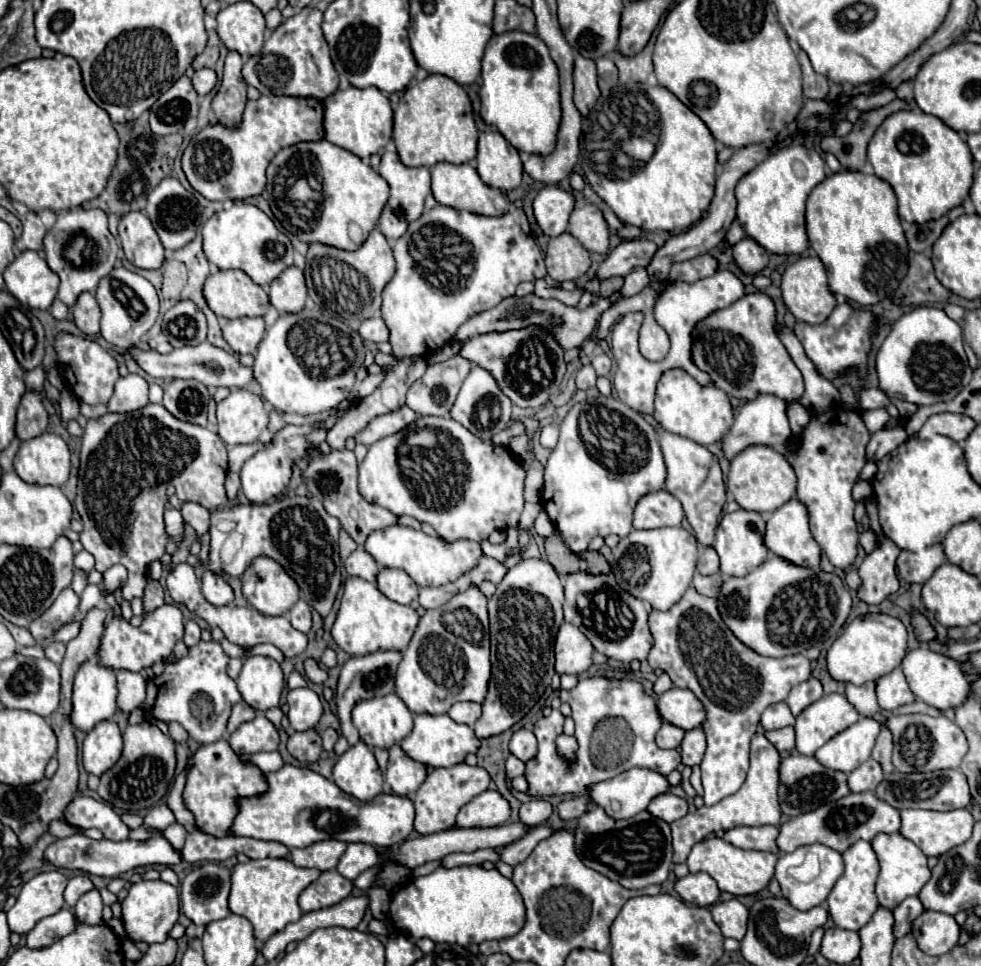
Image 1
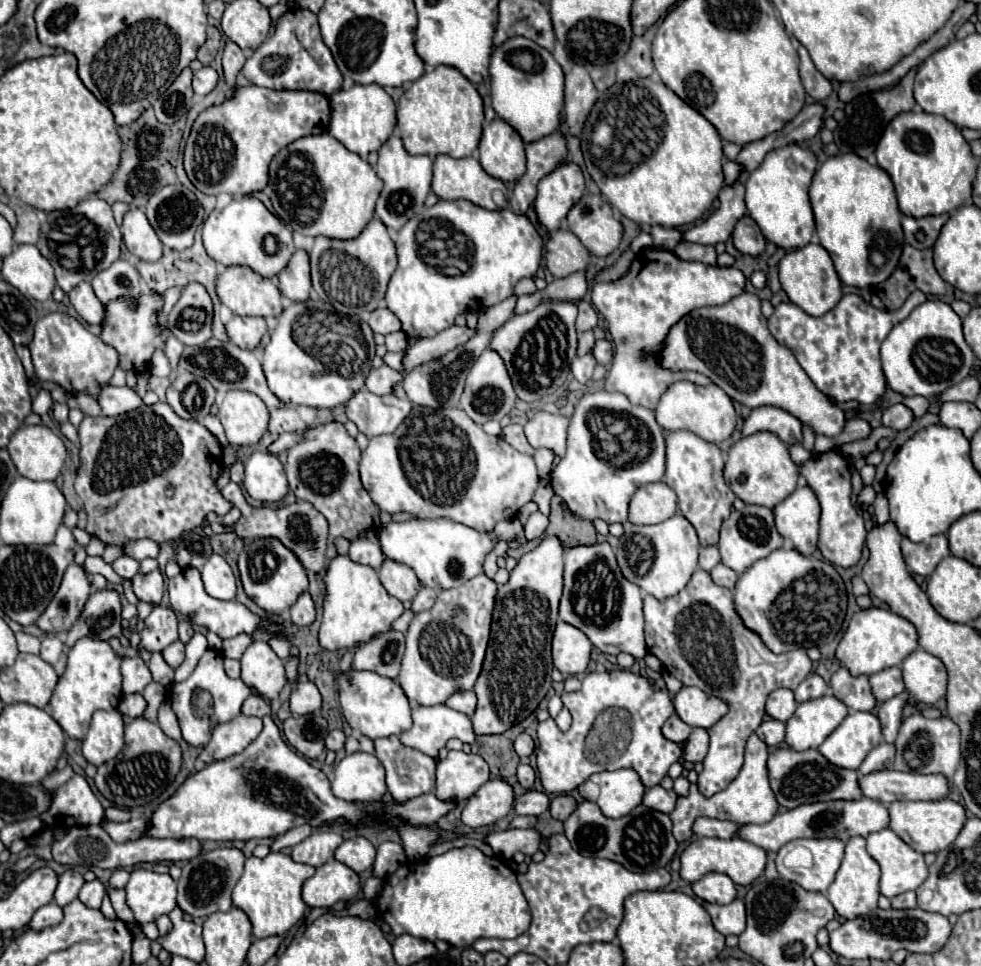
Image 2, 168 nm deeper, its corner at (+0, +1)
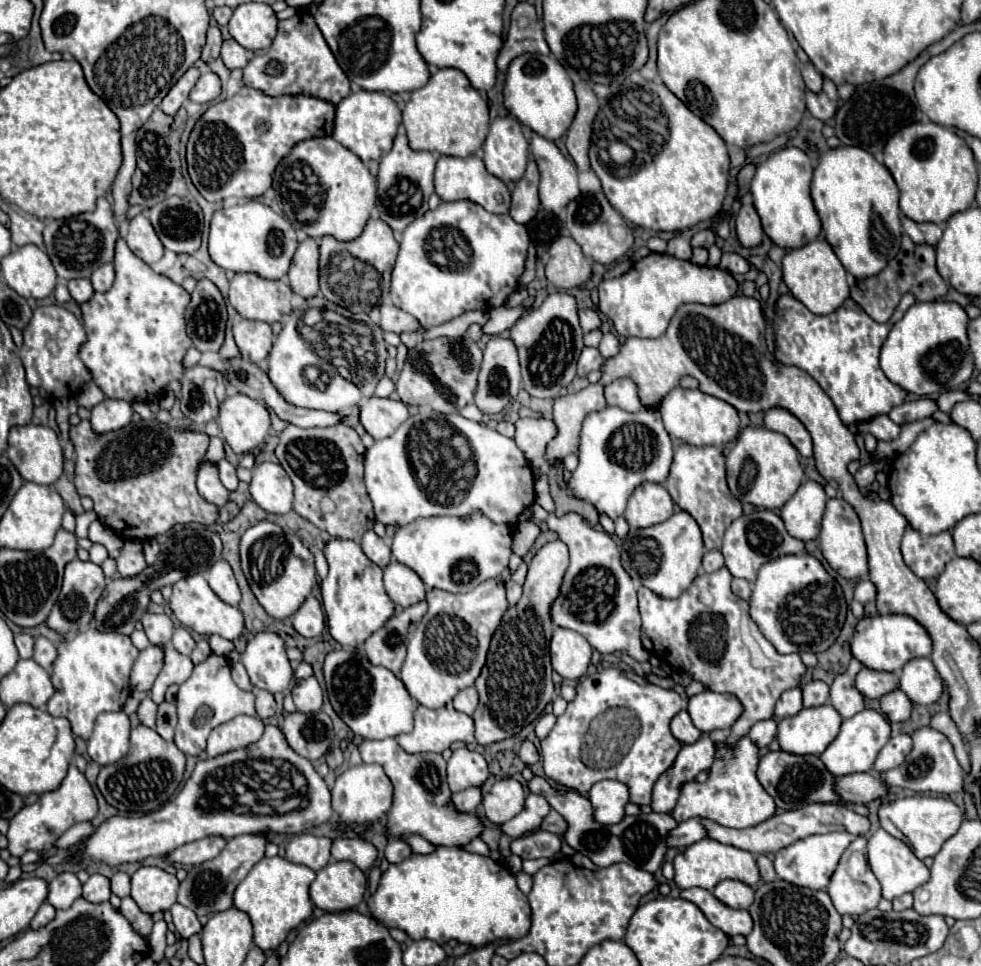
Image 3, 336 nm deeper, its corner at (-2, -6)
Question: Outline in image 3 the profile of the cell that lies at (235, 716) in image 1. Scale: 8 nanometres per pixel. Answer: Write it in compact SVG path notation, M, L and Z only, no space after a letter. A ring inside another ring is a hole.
M255 689L253 691L257 701L255 701L255 707L257 707L257 717L259 719L269 719L275 715L275 699L269 691L263 691L263 689Z

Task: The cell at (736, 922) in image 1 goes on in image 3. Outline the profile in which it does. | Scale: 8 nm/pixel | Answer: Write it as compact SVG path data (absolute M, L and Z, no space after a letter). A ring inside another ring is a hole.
M683 889L681 897L695 903L703 915L717 927L721 929L725 935L733 937L733 935L749 935L753 921L749 917L749 911L743 909L731 909L727 905L723 905L721 901L717 901L713 897L711 891L707 889Z

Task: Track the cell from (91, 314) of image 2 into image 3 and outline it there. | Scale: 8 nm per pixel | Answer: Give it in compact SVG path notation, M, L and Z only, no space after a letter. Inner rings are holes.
M85 279L85 281L69 281L67 287L69 287L71 297L77 301L77 305L87 303L87 301L93 297L93 293L95 293L89 279Z

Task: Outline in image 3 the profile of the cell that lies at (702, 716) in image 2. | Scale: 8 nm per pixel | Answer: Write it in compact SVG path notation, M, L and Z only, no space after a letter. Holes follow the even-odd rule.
M703 691L689 699L687 713L701 733L711 733L715 729L729 729L741 715L741 703L729 693Z

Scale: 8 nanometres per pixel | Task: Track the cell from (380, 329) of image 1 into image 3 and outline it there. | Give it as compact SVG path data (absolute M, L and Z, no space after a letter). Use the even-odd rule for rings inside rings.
M383 305L381 307L381 321L379 321L379 327L383 331L391 331L391 333L407 333L407 331L417 331L419 325L415 321L413 315L397 309L395 305Z

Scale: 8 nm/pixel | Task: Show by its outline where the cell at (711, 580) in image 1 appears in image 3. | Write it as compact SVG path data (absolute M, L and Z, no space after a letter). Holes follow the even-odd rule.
M733 579L731 581L731 589L733 589L733 593L737 595L737 597L741 597L741 599L749 599L751 597L751 585L745 581L745 579Z

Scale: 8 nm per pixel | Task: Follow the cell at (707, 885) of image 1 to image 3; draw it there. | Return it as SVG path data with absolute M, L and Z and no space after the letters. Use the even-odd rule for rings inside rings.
M721 881L715 889L713 895L727 907L733 909L749 909L749 905L753 903L753 889L741 881Z

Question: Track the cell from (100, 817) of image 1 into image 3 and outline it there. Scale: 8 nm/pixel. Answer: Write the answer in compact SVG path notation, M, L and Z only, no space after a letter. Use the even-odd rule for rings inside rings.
M71 765L65 779L55 791L43 793L35 805L27 805L25 809L21 809L21 813L17 813L17 817L9 821L9 833L7 833L9 847L7 849L13 857L21 857L29 849L45 853L49 851L49 845L53 845L61 833L65 833L71 825L79 821L91 821L95 813L97 813L95 793L89 781L85 779L85 775L79 773L75 765Z

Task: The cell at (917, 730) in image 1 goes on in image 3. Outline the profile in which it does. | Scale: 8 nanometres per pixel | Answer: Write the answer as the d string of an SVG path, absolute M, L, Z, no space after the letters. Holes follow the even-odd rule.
M921 727L911 737L913 737L911 753L907 755L905 763L901 763L897 769L891 769L889 773L883 775L885 783L889 787L905 787L913 791L935 791L945 795L959 793L963 785L963 773L961 773L963 769L955 757L955 751L949 739L931 727Z

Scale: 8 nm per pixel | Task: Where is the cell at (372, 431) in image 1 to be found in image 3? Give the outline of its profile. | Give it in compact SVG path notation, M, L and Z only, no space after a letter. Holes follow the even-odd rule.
M369 397L359 405L359 421L373 439L385 439L397 431L397 427L409 417L407 405L395 399Z

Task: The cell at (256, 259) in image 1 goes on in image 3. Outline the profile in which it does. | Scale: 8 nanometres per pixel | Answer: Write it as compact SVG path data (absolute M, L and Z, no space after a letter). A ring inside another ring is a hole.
M247 201L253 205L235 205L231 209L219 209L211 219L209 231L209 255L225 271L257 273L265 279L283 279L289 271L289 263L297 251L297 237L289 219L277 215L271 207L259 201ZM281 233L283 253L273 255L269 249L269 235Z

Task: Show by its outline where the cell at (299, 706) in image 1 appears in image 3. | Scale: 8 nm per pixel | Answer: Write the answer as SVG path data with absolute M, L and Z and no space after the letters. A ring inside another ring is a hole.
M309 677L299 687L295 687L293 689L293 701L295 701L299 713L317 713L317 711L321 711L323 695L321 695L321 687L319 687L317 679Z

